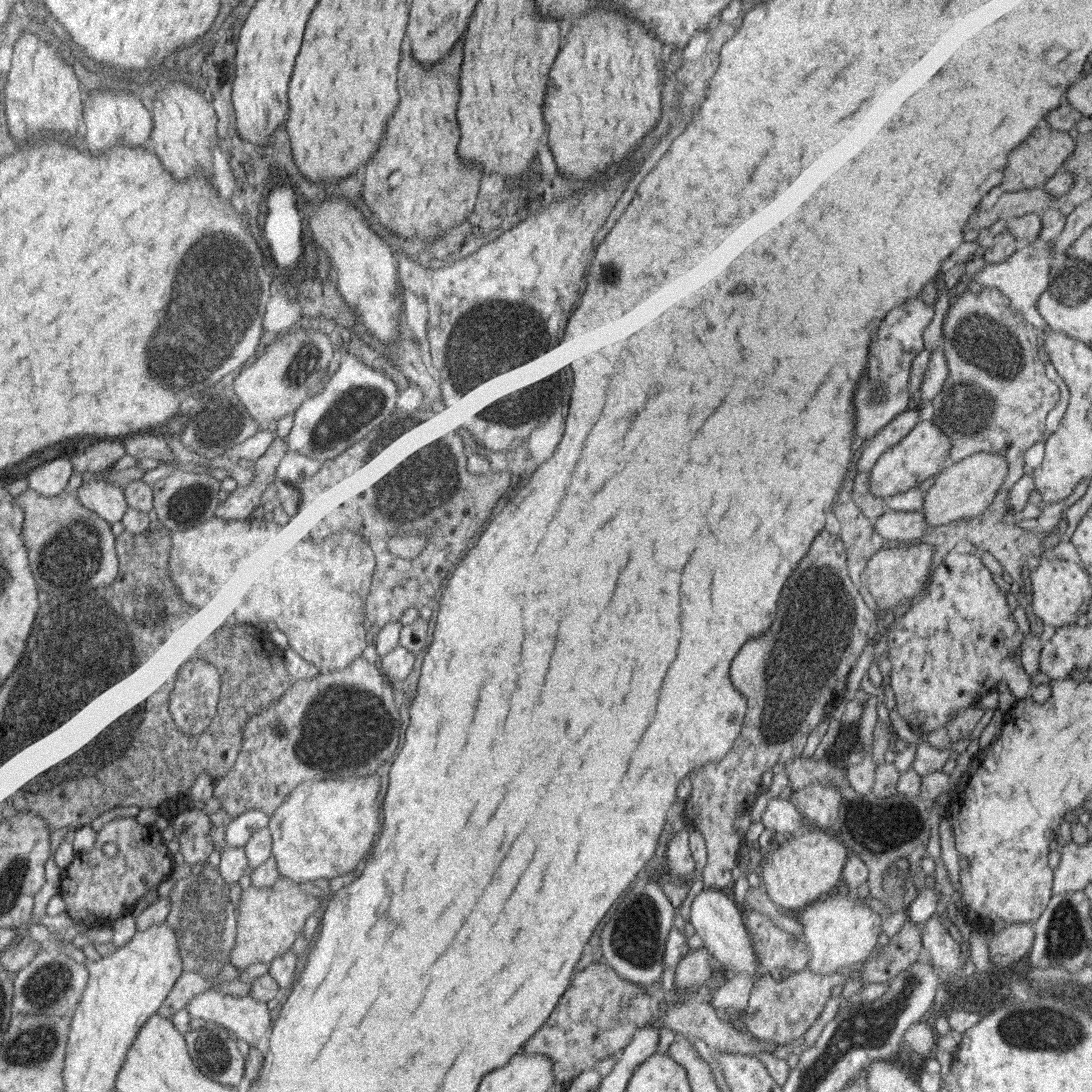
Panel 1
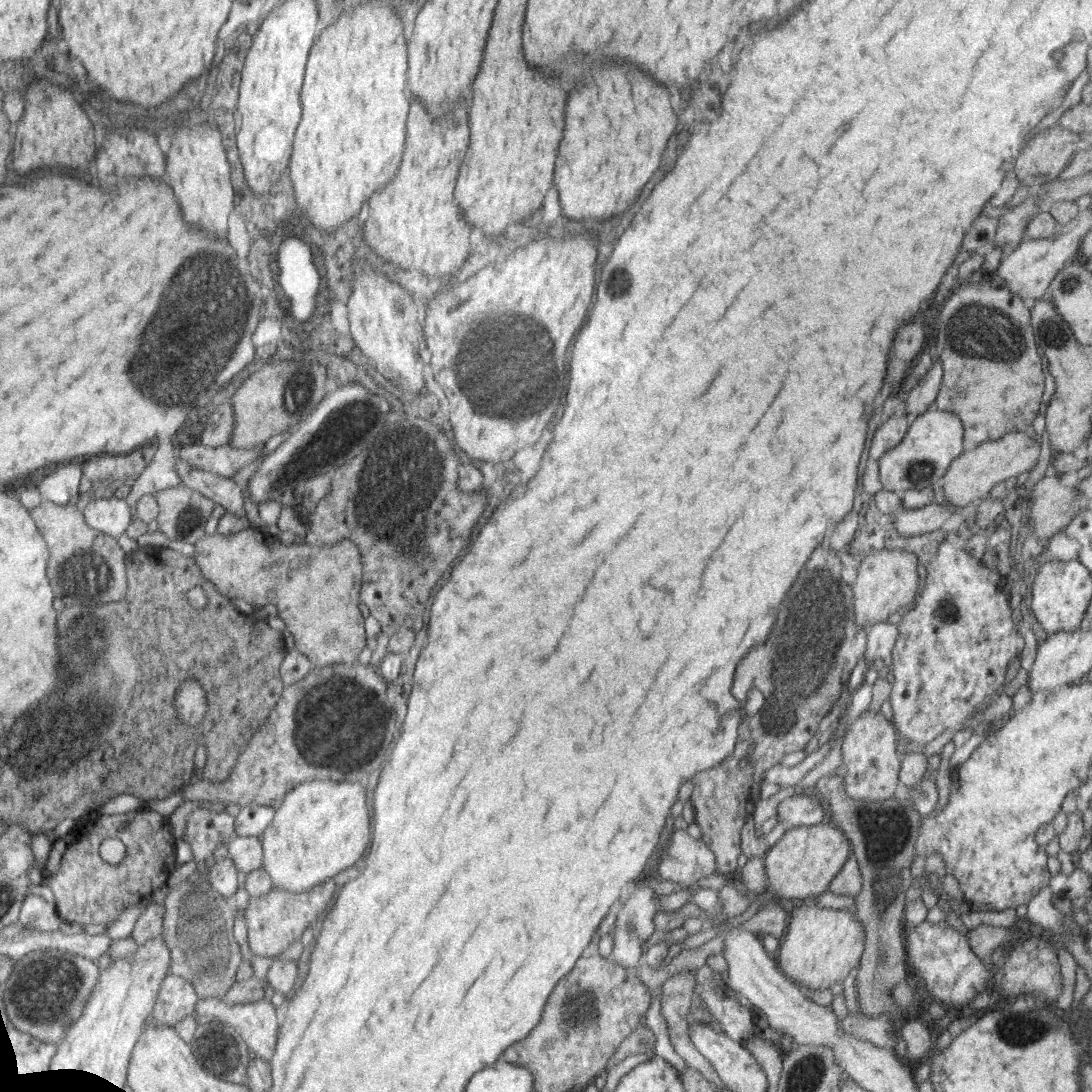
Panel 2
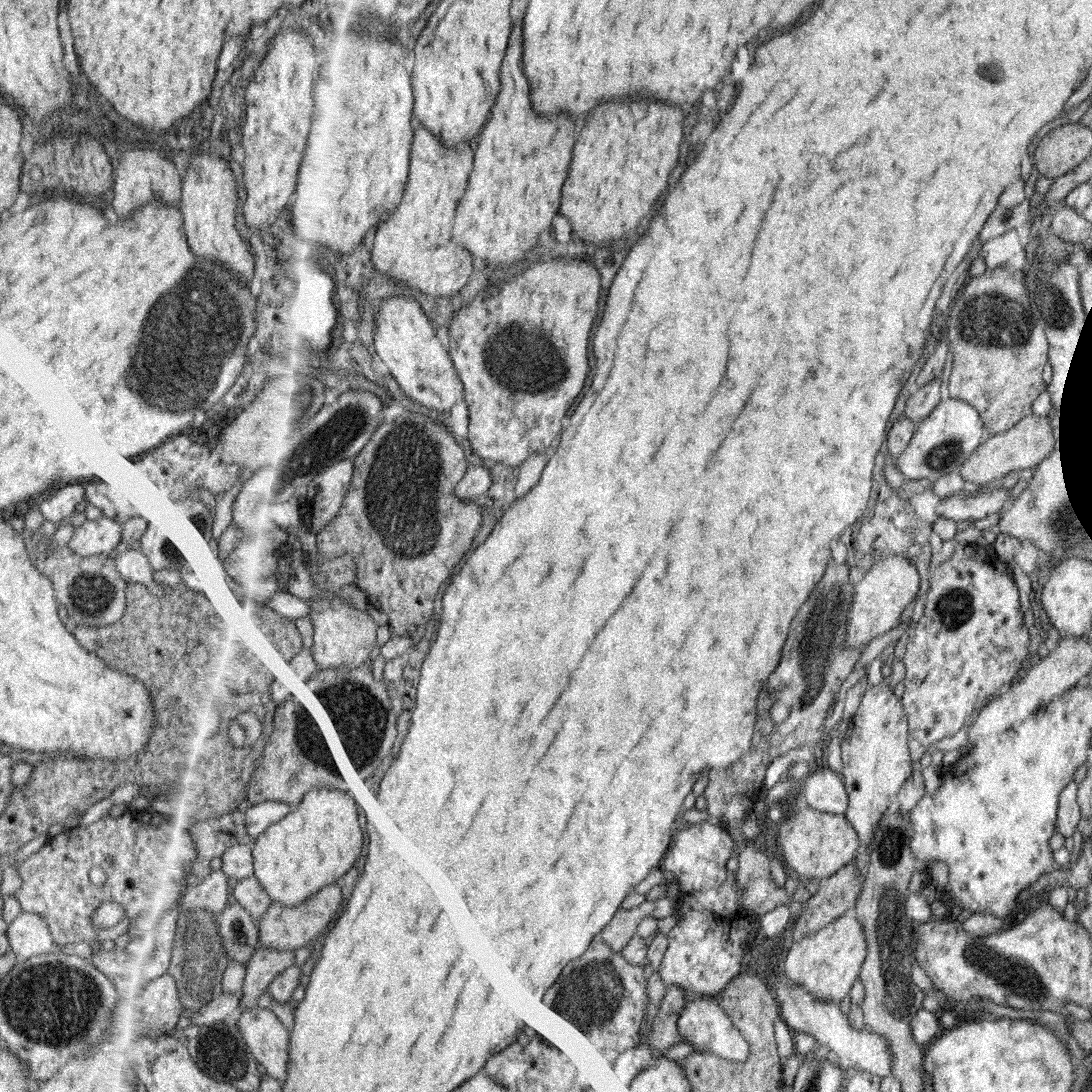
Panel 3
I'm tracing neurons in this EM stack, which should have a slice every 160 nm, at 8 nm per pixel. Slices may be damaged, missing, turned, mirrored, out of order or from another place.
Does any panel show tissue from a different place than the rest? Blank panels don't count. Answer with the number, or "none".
none

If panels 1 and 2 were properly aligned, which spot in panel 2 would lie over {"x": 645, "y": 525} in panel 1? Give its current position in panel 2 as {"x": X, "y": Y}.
{"x": 641, "y": 519}

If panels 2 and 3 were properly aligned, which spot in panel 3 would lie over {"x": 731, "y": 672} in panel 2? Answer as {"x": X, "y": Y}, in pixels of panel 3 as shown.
{"x": 740, "y": 661}

